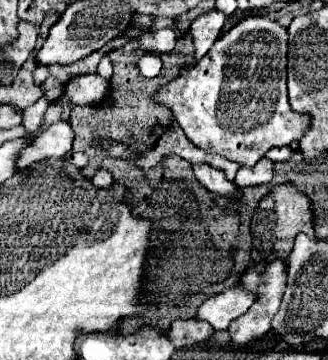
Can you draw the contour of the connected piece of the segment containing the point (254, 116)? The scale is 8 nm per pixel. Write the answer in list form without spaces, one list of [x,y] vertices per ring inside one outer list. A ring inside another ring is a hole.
[[[247,16],[229,32],[215,40],[213,48],[199,60],[195,68],[179,74],[155,96],[157,102],[171,108],[175,120],[181,124],[185,136],[207,152],[229,158],[241,166],[255,166],[265,152],[275,146],[289,146],[297,142],[301,132],[309,128],[309,118],[289,108],[287,98],[287,26],[263,16]]]

